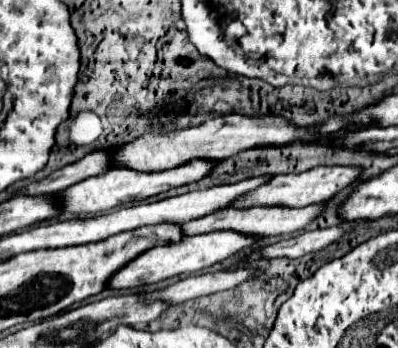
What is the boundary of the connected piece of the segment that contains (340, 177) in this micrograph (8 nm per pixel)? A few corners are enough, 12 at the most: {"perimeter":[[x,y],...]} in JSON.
{"perimeter":[[361,166],[275,176],[239,202],[309,206],[357,182]]}

